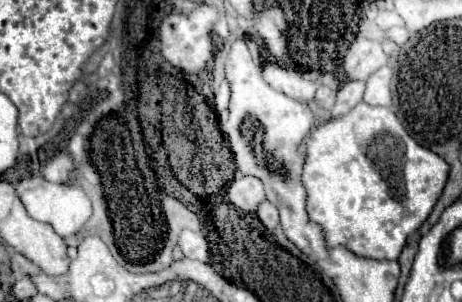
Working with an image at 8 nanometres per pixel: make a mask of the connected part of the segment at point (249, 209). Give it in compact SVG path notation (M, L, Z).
M238 175L232 179L228 193L226 193L226 201L232 203L236 209L244 211L244 213L256 213L256 207L264 201L264 185L258 177L244 177Z

